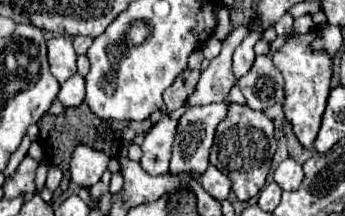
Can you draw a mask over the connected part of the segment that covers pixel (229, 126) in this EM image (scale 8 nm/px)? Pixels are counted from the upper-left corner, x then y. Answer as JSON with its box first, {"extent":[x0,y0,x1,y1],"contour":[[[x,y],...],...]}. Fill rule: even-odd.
{"extent":[211,104,277,200],"contour":[[[229,104],[227,116],[219,122],[215,130],[211,164],[217,166],[225,176],[229,176],[233,184],[231,190],[239,200],[249,200],[261,192],[275,150],[277,150],[277,140],[273,136],[273,122],[265,116],[265,112],[249,110],[249,106]]]}

